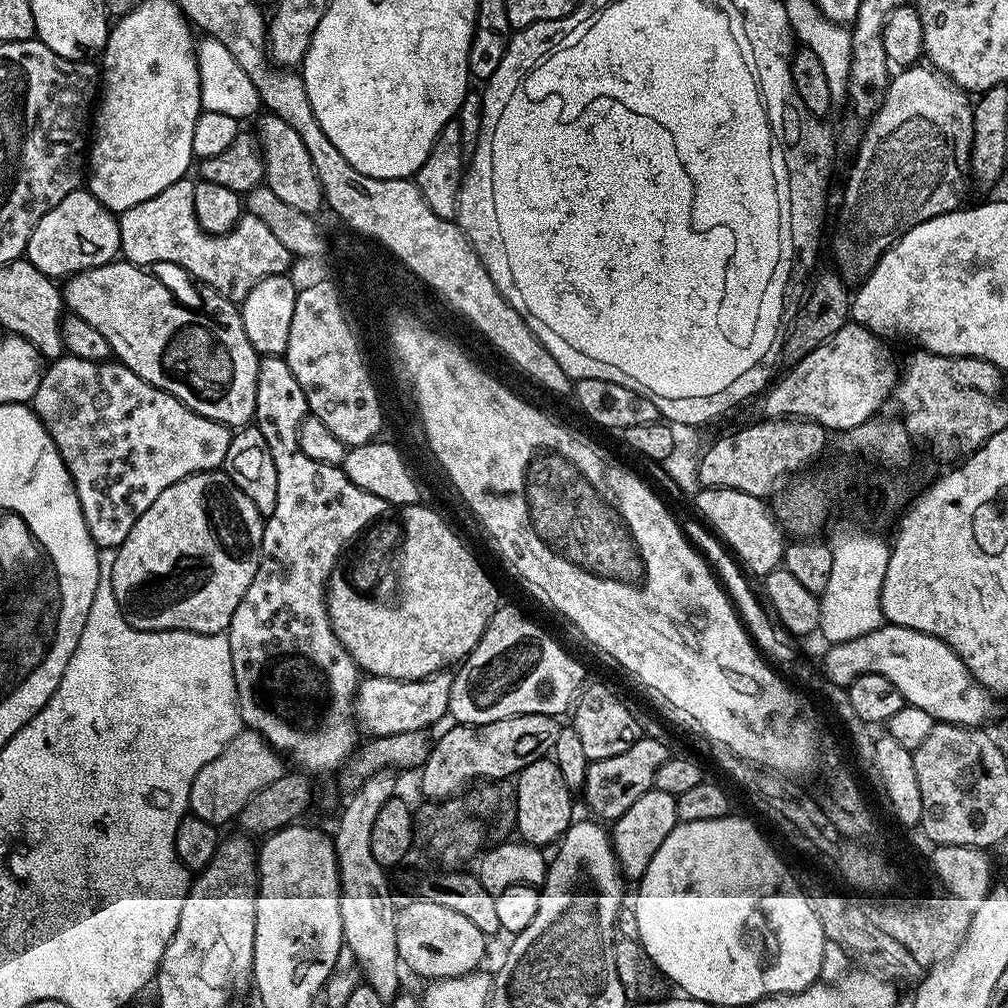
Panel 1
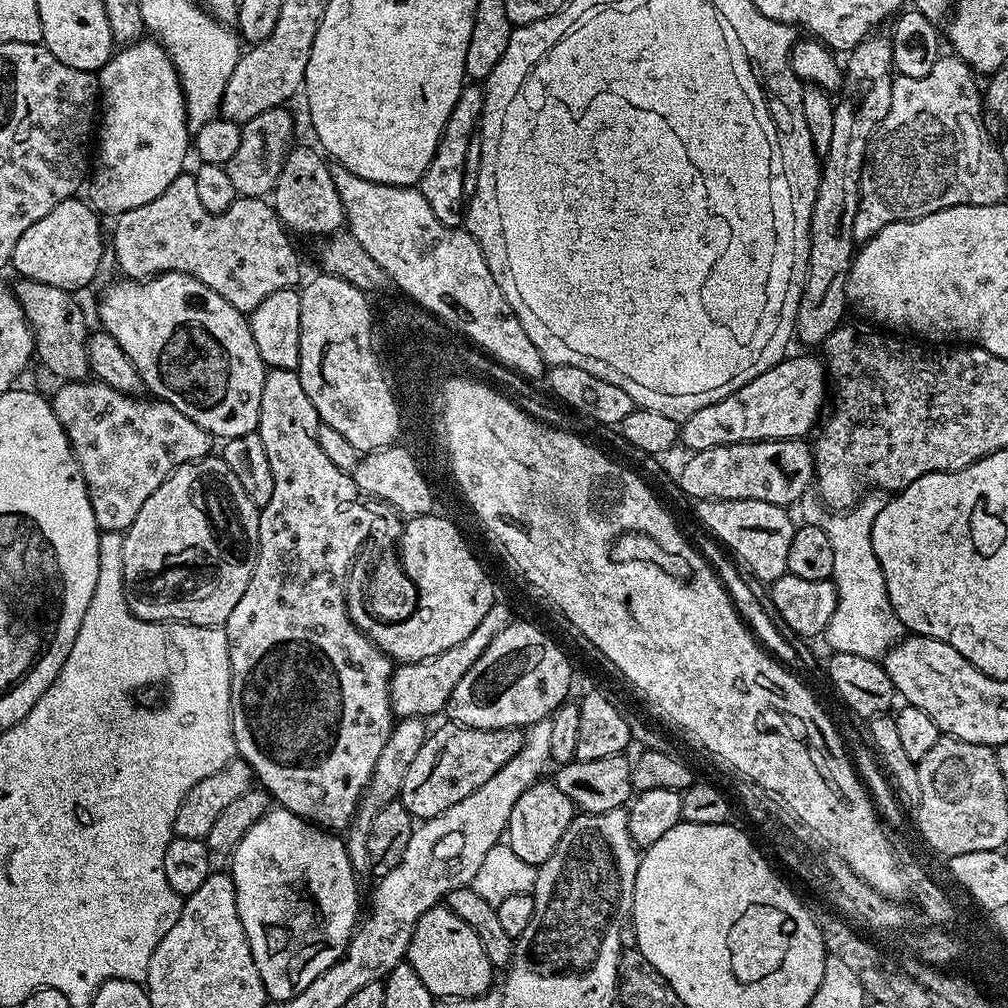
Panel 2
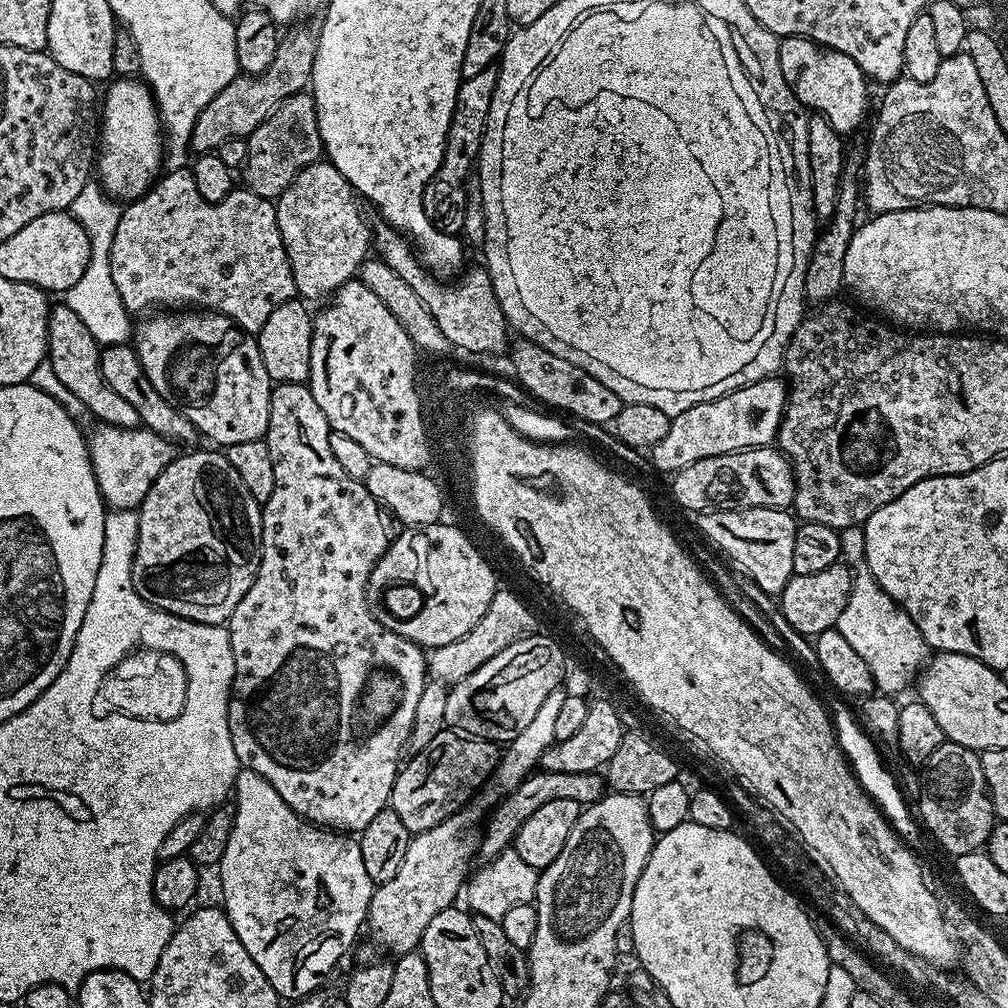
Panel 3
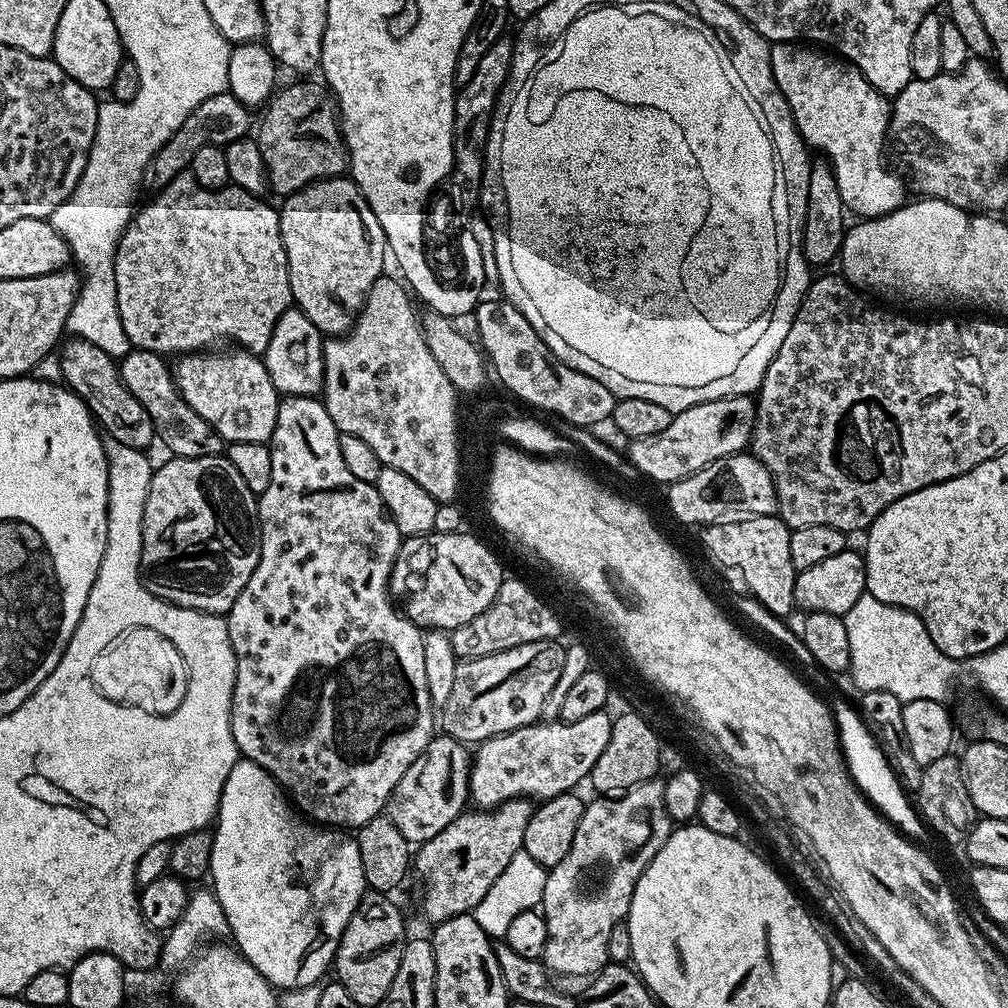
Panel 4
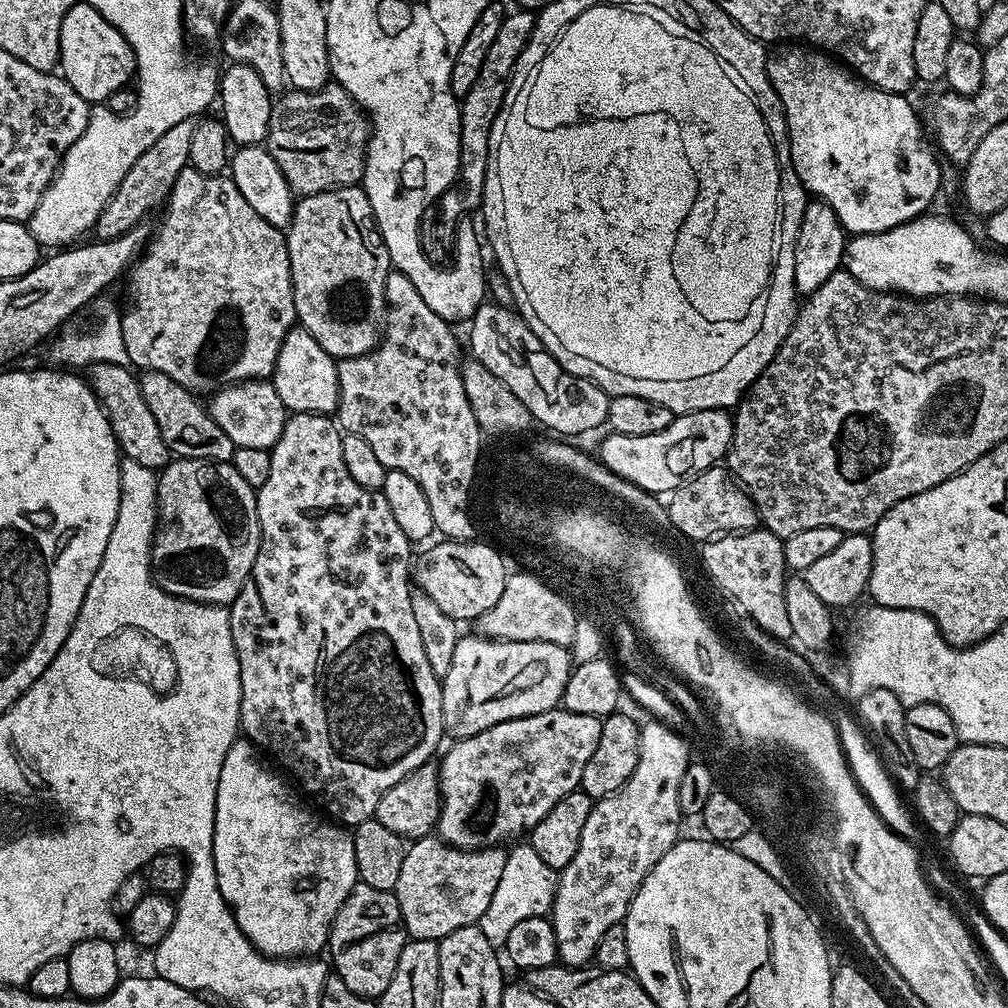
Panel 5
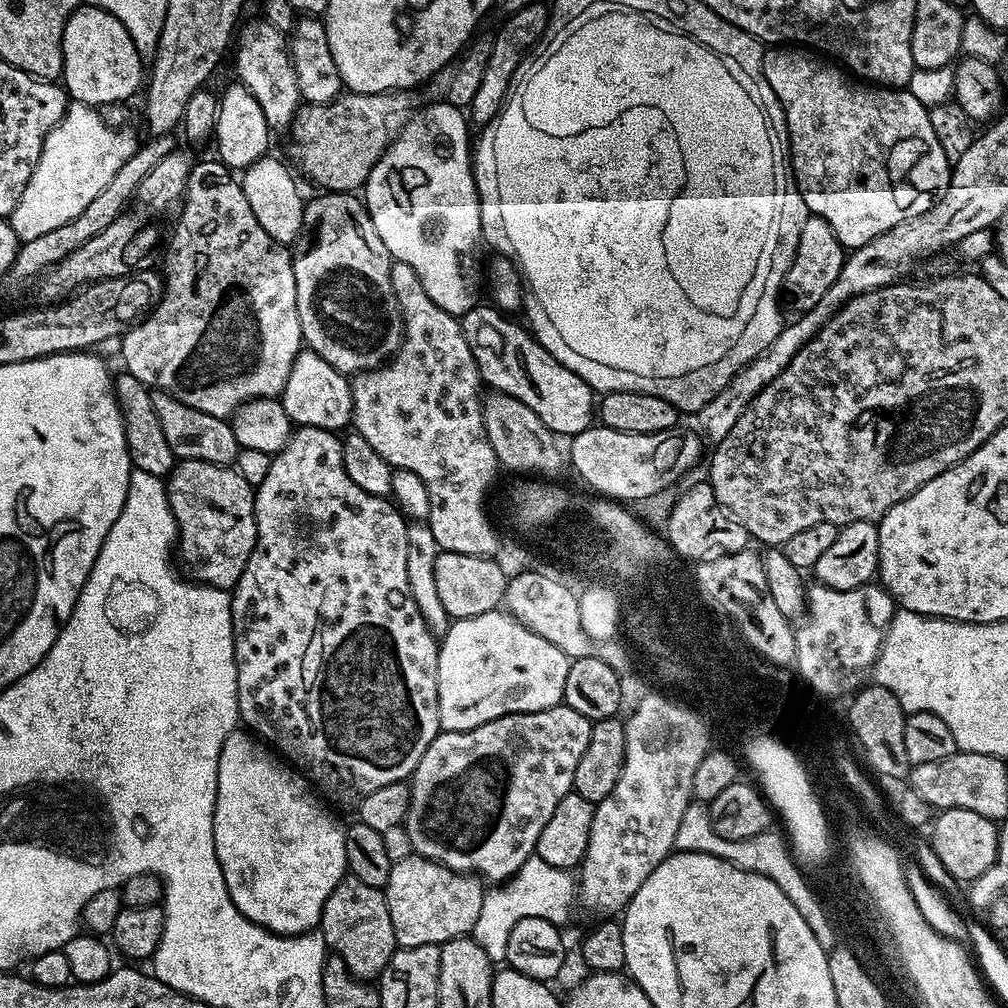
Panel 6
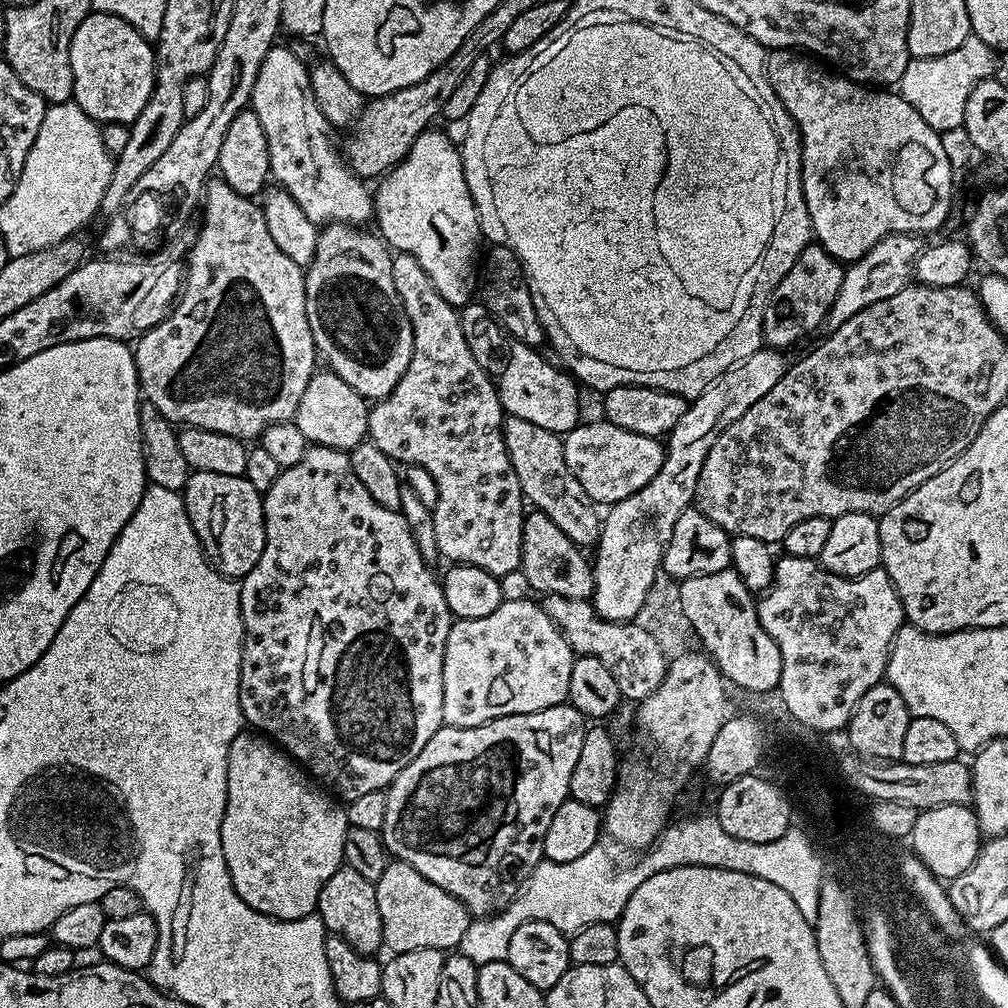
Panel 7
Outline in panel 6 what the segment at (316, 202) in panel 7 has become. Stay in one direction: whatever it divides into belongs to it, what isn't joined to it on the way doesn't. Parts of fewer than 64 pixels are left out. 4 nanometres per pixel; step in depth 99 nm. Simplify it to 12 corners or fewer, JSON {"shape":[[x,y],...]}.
{"shape":[[263,18],[243,28],[235,79],[269,129],[302,107],[289,37]]}

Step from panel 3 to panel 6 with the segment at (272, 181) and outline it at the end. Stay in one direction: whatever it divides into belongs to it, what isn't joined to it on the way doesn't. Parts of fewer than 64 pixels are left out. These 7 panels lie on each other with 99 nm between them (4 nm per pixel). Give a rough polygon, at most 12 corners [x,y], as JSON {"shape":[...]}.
{"shape":[[419,91],[304,104],[295,167],[359,193],[421,107]]}

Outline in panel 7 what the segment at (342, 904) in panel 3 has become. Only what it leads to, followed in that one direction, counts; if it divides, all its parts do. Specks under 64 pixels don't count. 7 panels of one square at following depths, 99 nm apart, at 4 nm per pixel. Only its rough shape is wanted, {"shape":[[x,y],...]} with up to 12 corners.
{"shape":[[269,737],[230,742],[222,854],[238,898],[316,912],[350,827]]}

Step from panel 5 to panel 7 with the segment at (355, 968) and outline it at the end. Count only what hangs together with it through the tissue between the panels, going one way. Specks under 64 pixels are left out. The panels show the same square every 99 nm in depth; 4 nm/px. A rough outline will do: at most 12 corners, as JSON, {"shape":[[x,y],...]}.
{"shape":[[347,866],[322,886],[316,912],[364,956],[384,948],[375,883]]}

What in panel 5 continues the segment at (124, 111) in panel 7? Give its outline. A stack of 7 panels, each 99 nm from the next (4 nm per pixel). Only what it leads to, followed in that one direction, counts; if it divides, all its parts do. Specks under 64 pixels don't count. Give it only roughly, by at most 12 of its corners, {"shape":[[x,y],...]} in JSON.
{"shape":[[87,2],[62,18],[59,71],[89,102],[136,72],[126,38]]}

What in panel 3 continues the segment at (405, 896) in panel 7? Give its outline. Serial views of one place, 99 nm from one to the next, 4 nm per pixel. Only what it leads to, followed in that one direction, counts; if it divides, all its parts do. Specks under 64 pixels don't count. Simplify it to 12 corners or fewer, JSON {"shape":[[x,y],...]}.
{"shape":[[595,772],[526,777],[492,812],[478,852],[491,858],[515,841],[538,806],[566,798],[595,804],[606,780]]}

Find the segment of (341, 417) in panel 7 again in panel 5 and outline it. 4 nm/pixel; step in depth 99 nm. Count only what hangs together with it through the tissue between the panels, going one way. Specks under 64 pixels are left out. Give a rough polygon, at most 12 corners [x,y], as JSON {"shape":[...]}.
{"shape":[[293,326],[270,382],[289,413],[340,404],[337,361]]}

